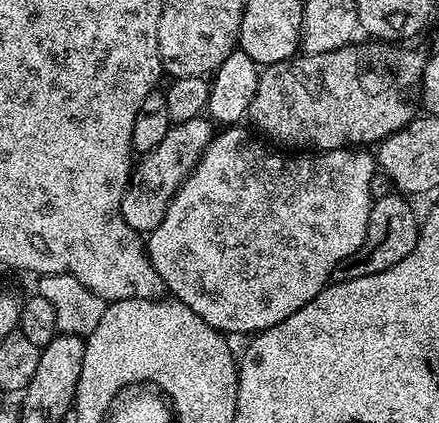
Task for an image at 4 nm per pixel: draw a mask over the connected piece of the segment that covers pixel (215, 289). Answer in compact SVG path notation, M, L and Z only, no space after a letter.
M231 125L220 130L214 139L204 149L199 163L195 170L176 191L171 203L164 213L164 220L161 221L150 234L146 236L147 256L157 269L164 288L180 303L189 305L201 321L213 325L213 329L223 332L228 337L234 335L247 335L254 337L259 332L285 321L285 317L293 317L301 305L309 305L317 293L332 282L337 265L345 261L365 241L365 233L369 225L369 213L371 212L372 198L369 193L369 181L377 174L377 159L367 149L344 149L342 151L320 151L318 153L284 153L282 150L270 151L266 142L258 143L256 136L250 130L242 131L244 128L239 125Z

